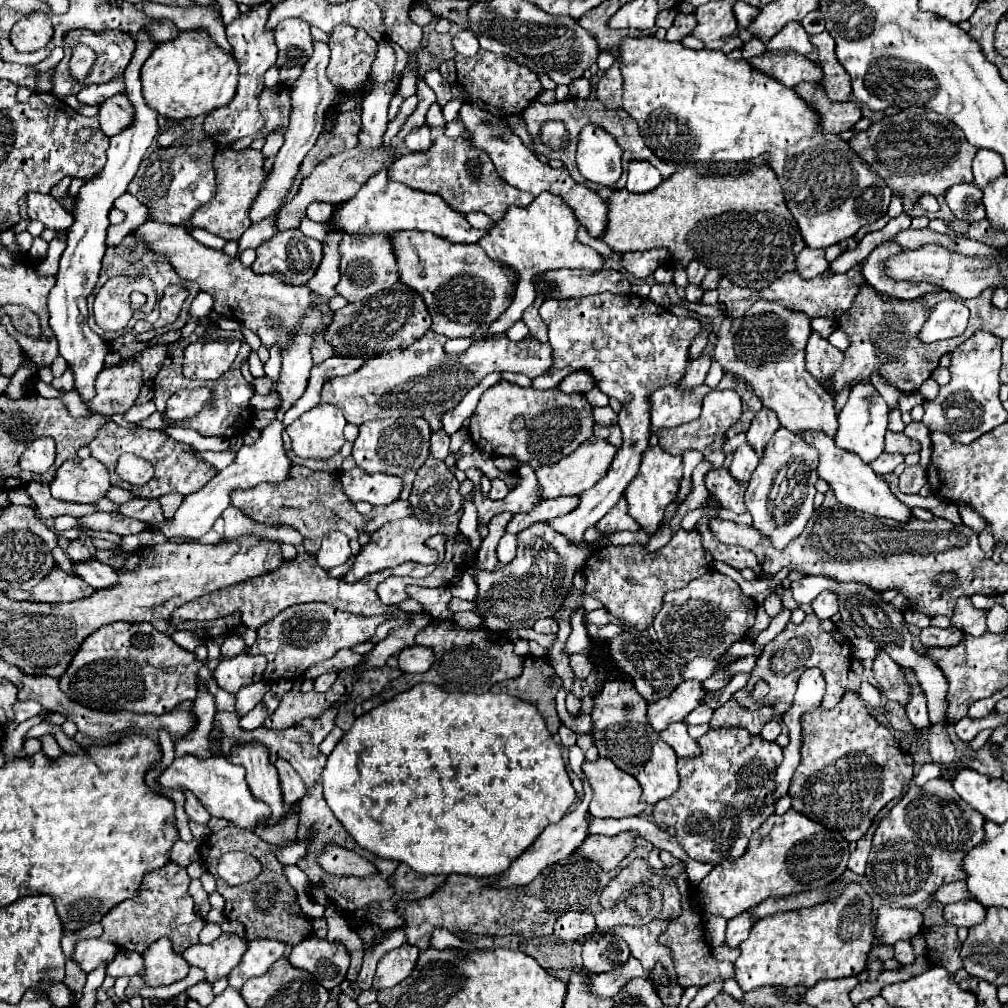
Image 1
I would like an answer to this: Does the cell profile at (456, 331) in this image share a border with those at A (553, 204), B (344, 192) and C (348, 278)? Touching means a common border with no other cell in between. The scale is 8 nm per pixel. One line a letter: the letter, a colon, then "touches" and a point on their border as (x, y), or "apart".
A: touches (491, 257)
B: apart
C: touches (394, 256)

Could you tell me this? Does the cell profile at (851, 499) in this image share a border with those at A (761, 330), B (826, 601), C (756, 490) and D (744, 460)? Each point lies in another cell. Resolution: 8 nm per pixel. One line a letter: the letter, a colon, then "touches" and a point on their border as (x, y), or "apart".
A: touches (817, 430)
B: apart
C: touches (815, 452)
D: apart

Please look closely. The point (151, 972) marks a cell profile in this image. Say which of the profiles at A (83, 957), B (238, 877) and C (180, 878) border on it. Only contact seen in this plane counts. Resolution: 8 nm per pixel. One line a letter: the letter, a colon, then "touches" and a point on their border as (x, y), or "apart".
A: apart
B: apart
C: touches (158, 939)

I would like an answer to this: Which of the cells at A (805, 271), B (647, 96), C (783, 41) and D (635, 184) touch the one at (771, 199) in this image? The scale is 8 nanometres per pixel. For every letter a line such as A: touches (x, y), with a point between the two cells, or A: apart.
A: touches (795, 258)
B: touches (786, 205)
C: apart
D: touches (642, 193)

